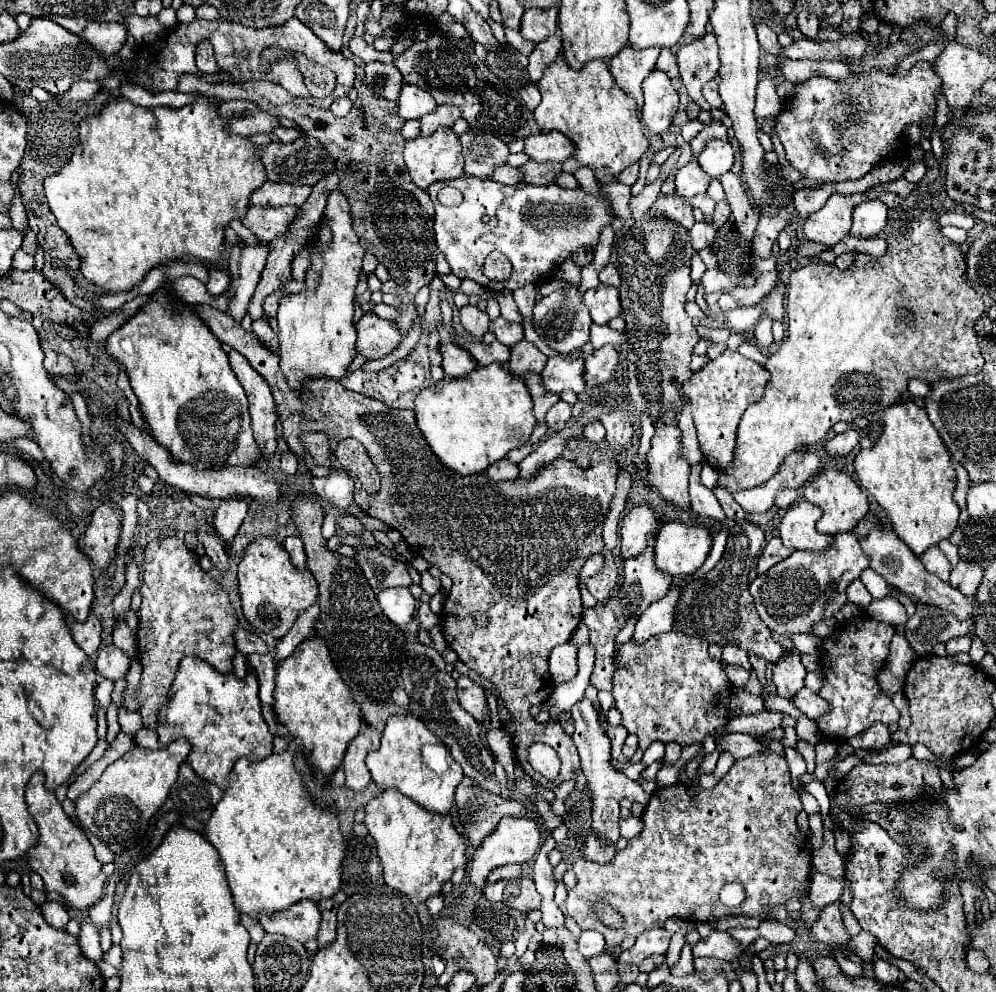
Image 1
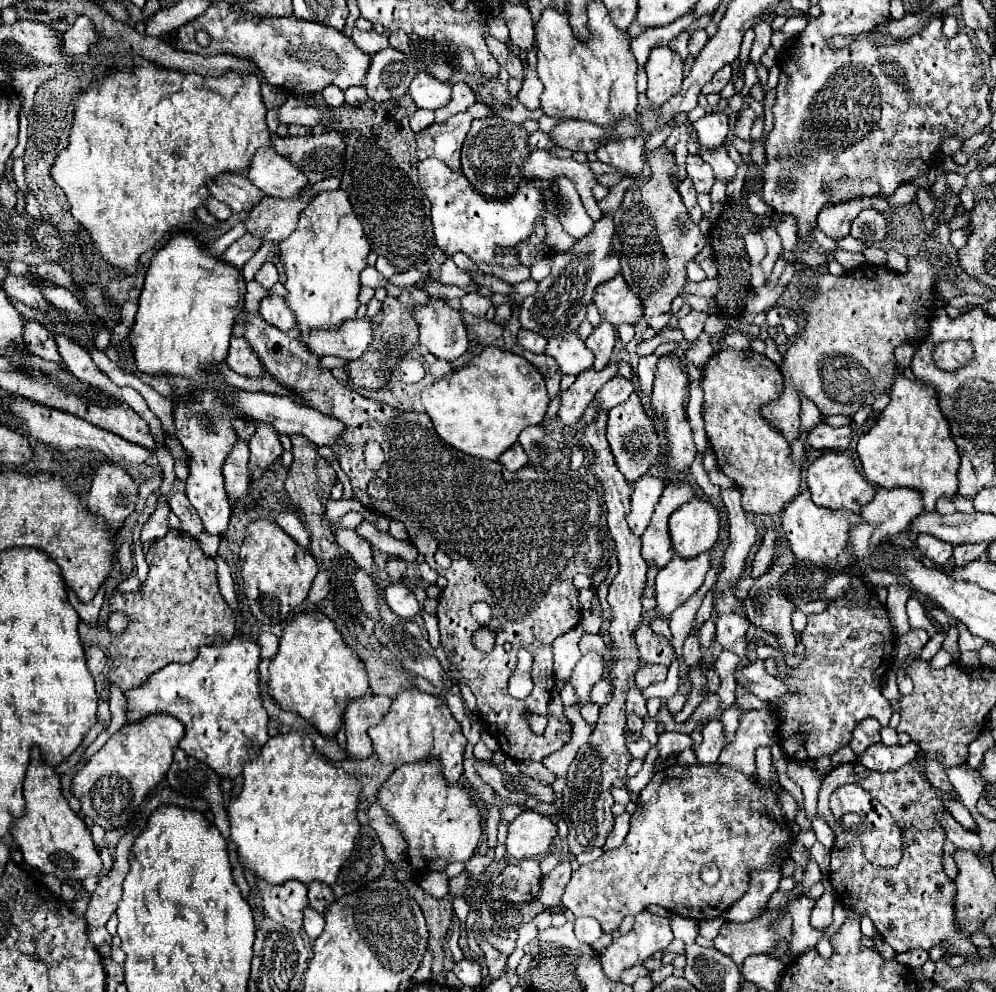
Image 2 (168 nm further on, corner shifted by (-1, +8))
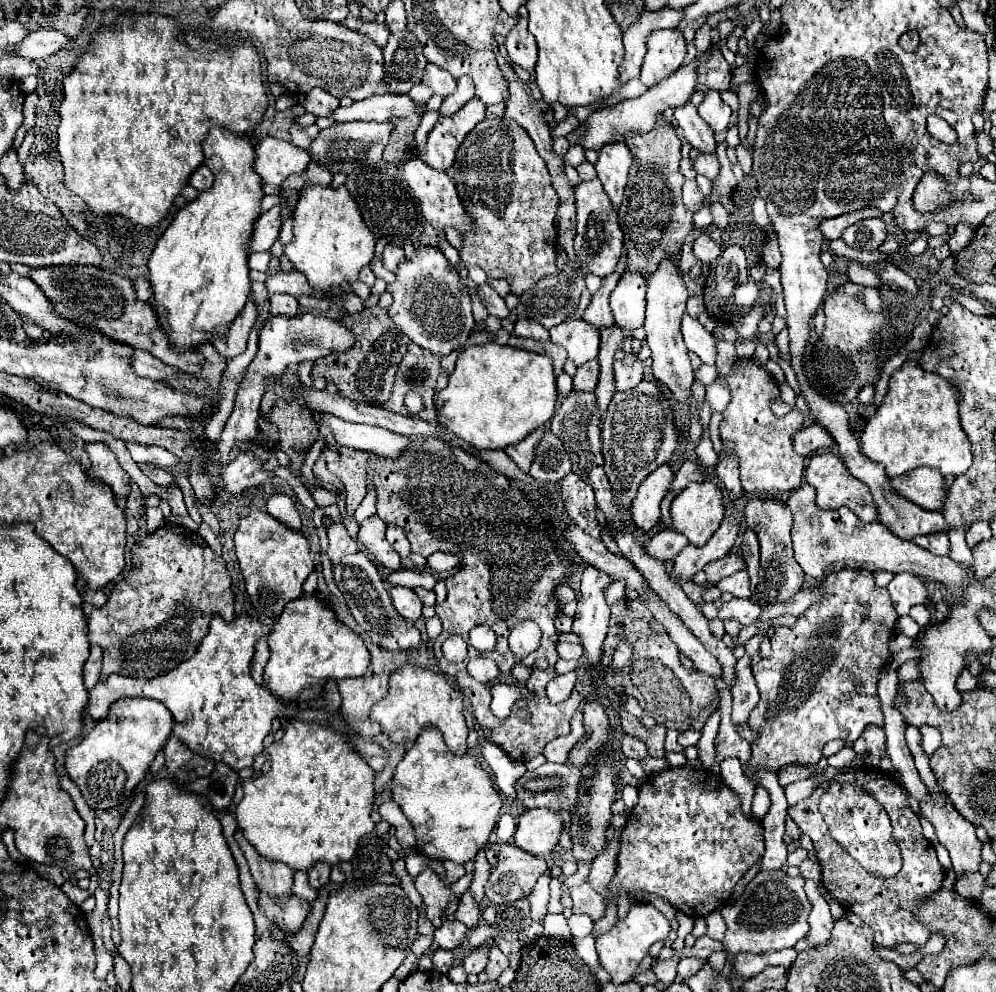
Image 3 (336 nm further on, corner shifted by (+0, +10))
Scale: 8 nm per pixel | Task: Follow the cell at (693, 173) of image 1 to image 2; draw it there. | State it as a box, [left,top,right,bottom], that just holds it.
[687,155,715,193]

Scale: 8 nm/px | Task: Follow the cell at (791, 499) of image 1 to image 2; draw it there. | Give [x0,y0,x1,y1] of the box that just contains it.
[703,349,801,517]

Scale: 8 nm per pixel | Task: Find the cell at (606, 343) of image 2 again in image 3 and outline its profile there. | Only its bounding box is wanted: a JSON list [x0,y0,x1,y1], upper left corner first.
[582,257,626,331]

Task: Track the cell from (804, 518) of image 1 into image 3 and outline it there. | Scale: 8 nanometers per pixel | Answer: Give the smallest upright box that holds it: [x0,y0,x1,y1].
[788,483,978,589]

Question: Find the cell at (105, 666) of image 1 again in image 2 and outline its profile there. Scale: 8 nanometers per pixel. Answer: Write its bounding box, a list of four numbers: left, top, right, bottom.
[85,647,107,677]

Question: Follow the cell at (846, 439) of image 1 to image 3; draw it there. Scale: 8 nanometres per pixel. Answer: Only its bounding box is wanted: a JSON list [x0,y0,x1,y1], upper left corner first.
[794,423,836,457]

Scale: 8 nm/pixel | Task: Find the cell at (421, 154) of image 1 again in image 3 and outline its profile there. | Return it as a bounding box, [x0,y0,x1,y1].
[420,97,486,171]

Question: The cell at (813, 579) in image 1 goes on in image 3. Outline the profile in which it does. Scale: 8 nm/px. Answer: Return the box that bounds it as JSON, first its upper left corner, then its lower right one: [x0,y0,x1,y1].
[890,467,948,511]

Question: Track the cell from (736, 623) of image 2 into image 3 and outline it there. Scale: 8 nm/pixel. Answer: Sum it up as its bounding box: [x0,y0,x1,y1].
[718,599,760,625]

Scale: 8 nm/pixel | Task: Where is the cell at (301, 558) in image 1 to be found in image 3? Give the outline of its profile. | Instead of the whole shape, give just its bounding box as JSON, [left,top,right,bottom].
[266,495,302,531]

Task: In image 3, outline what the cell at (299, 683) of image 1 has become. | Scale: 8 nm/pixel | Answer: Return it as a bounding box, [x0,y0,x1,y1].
[264,595,370,703]

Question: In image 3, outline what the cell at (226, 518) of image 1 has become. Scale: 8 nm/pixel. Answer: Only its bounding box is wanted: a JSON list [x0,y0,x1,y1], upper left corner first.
[216,313,356,461]

